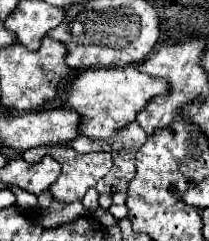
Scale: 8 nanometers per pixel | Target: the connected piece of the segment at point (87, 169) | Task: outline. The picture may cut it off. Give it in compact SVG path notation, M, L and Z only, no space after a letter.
M56 144L56 146L38 146L38 148L30 148L24 152L24 160L26 162L38 162L44 154L50 154L60 166L62 166L62 174L58 176L58 180L50 186L50 192L54 194L54 198L58 202L74 202L74 200L82 200L82 196L86 194L88 188L96 186L96 182L112 168L112 156L110 152L90 152L90 154L78 154L70 144Z

